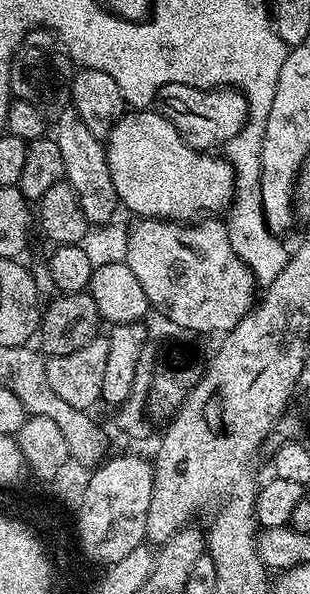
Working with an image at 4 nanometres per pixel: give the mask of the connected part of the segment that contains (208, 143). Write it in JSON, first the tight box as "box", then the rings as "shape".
{"box":[152,83,250,153],"shape":[[[183,83],[164,85],[164,89],[156,93],[152,107],[168,121],[172,121],[176,133],[184,137],[189,147],[207,153],[225,148],[226,143],[232,141],[232,137],[236,137],[240,129],[244,129],[246,120],[250,118],[242,92],[233,89],[193,87]]]}

